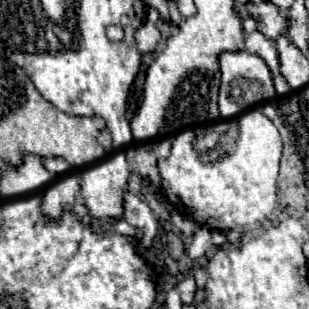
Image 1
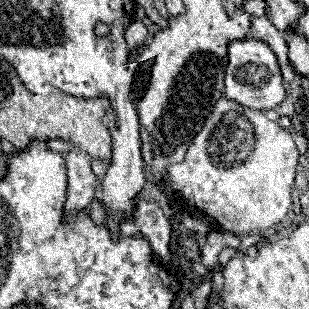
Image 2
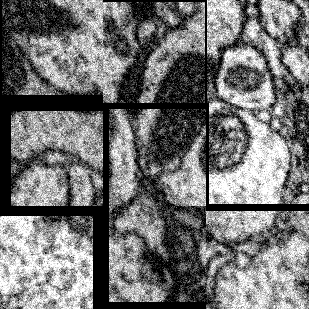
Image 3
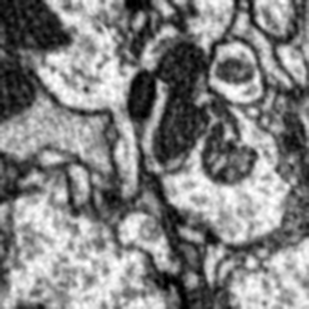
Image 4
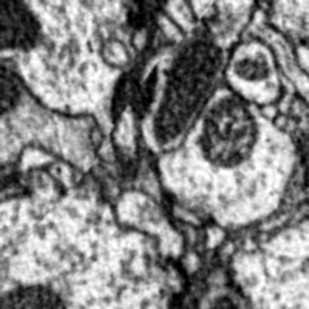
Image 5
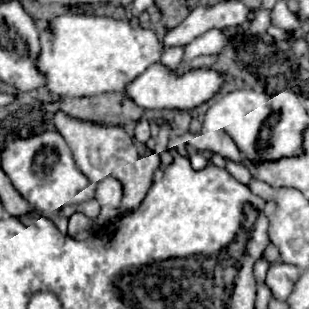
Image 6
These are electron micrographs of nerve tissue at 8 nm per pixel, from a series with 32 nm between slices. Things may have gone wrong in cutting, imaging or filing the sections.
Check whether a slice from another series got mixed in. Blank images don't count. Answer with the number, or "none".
6

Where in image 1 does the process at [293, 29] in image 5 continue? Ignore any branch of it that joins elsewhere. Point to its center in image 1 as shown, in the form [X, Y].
[269, 20]

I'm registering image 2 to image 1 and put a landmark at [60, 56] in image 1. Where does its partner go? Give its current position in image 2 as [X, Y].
[45, 48]

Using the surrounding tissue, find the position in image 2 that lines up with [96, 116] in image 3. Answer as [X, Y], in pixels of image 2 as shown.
[95, 105]

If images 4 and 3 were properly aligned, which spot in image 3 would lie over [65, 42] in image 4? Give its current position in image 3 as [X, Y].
[57, 25]

